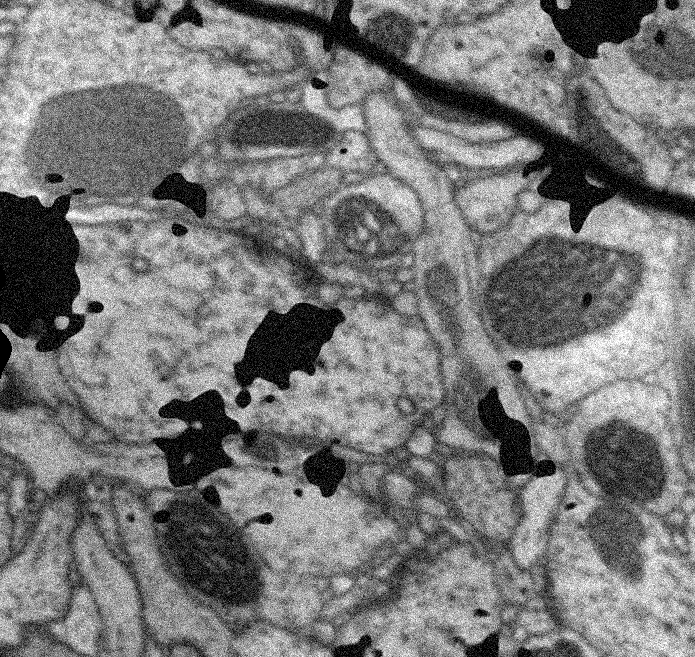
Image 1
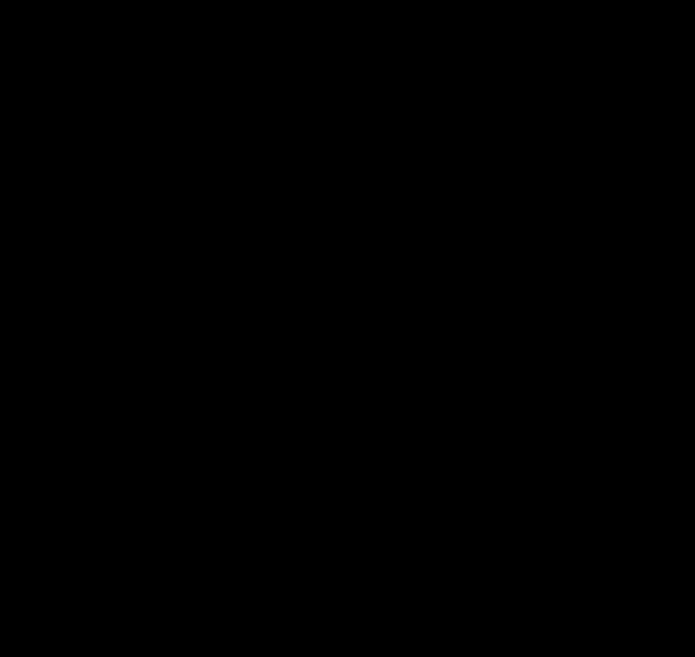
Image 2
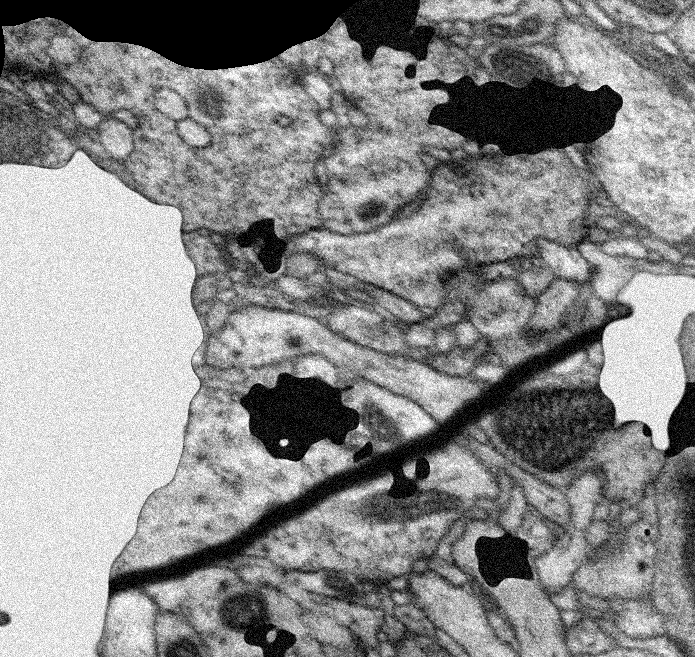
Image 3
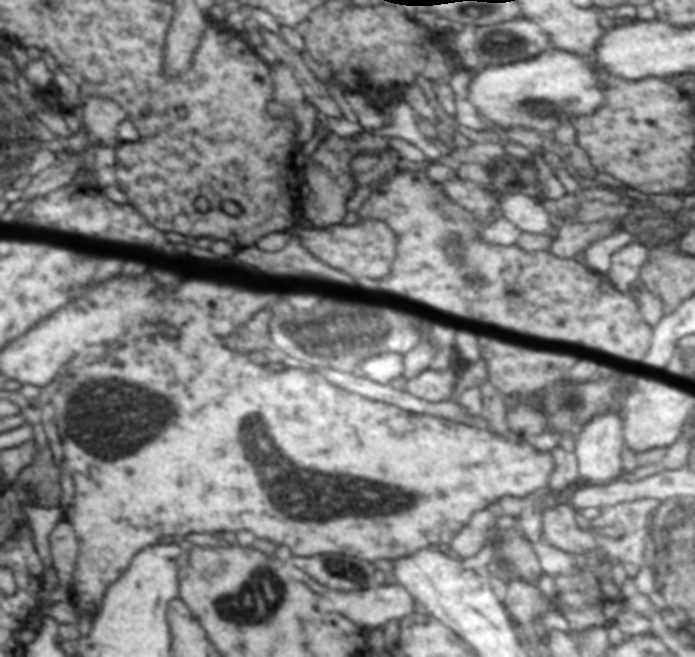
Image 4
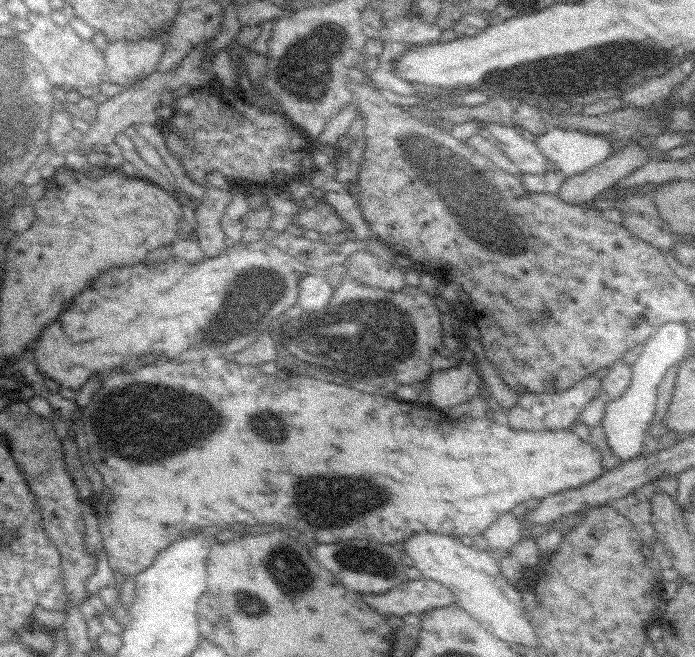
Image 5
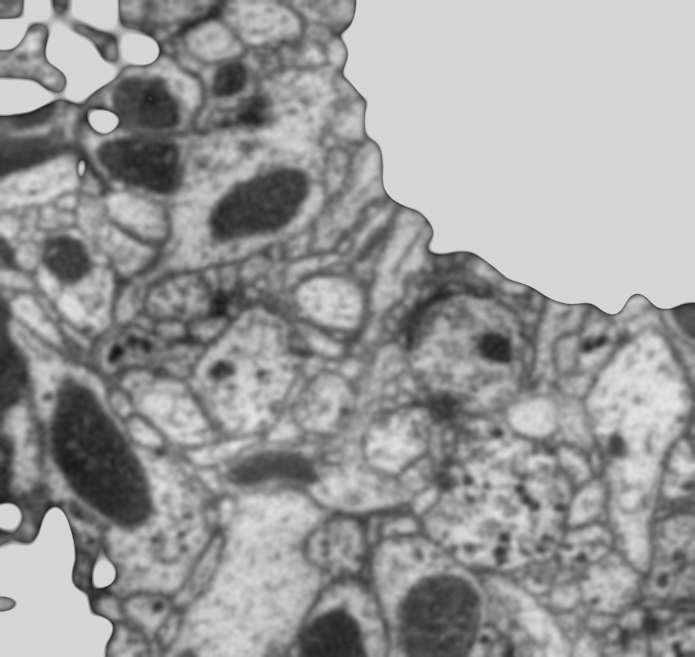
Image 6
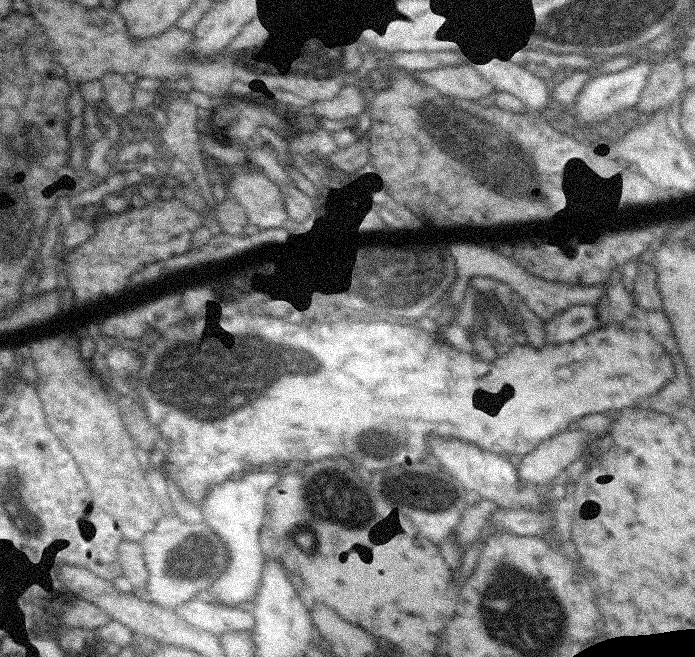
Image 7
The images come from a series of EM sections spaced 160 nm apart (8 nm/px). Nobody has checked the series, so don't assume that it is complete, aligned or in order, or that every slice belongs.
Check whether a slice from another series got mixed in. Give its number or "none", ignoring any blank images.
6

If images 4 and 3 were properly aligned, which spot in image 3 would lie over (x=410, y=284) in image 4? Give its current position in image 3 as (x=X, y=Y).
(x=456, y=320)

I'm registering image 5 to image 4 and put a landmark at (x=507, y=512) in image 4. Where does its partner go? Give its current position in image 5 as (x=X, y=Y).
(x=509, y=491)

